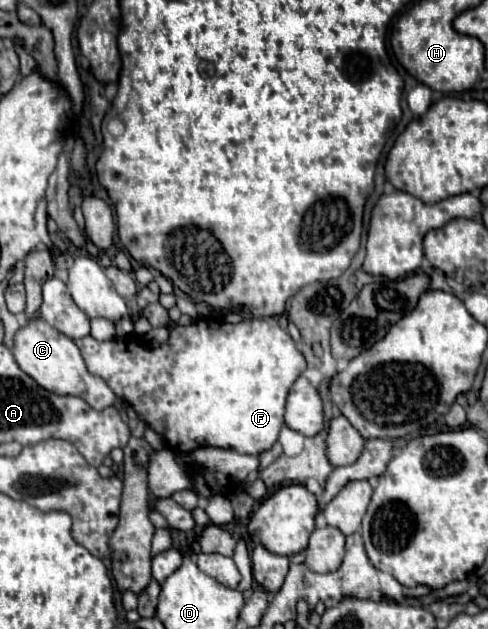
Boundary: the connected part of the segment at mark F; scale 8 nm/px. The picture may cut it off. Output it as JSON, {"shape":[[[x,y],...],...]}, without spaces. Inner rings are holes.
{"shape":[[[197,319],[187,327],[177,325],[159,347],[147,347],[135,337],[97,341],[91,335],[75,341],[93,375],[103,377],[119,399],[125,399],[141,421],[151,425],[175,453],[191,453],[199,447],[233,449],[245,455],[261,455],[271,449],[285,425],[285,399],[295,379],[305,371],[307,361],[295,341],[277,323],[245,319],[237,325],[225,321]]]}

